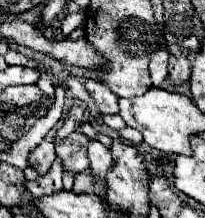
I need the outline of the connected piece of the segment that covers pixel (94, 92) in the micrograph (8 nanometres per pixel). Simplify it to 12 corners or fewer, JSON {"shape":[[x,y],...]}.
{"shape":[[85,78],[83,86],[101,114],[117,114],[117,94],[103,82]]}

